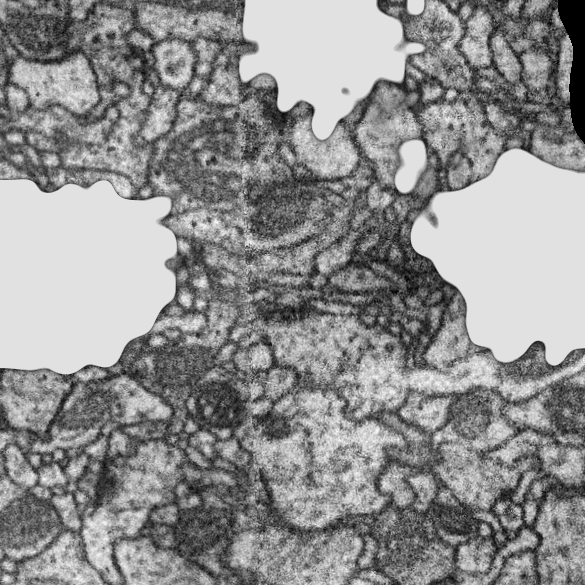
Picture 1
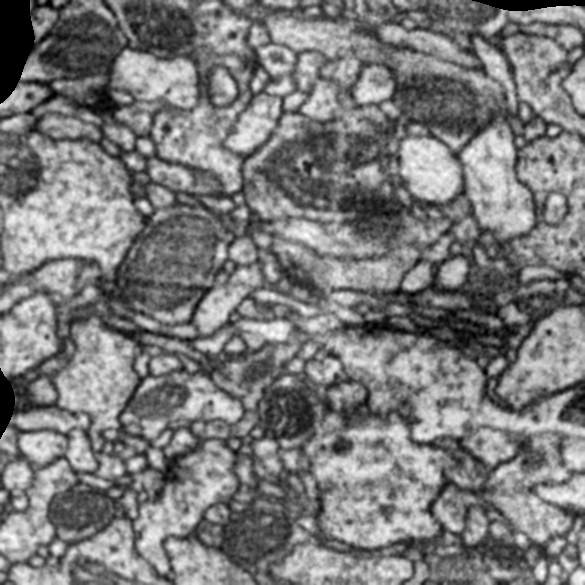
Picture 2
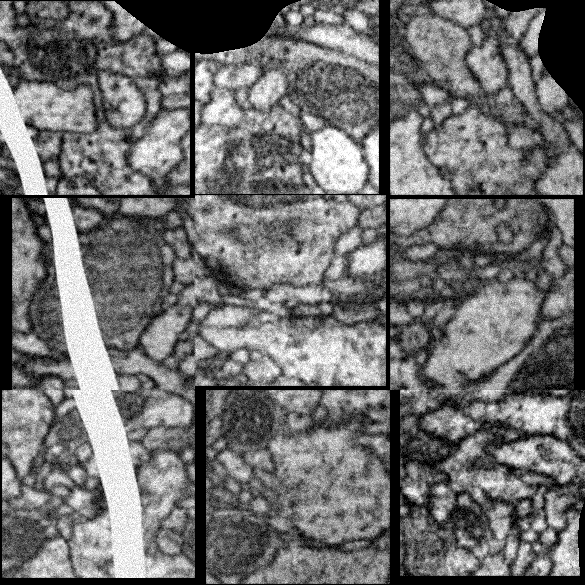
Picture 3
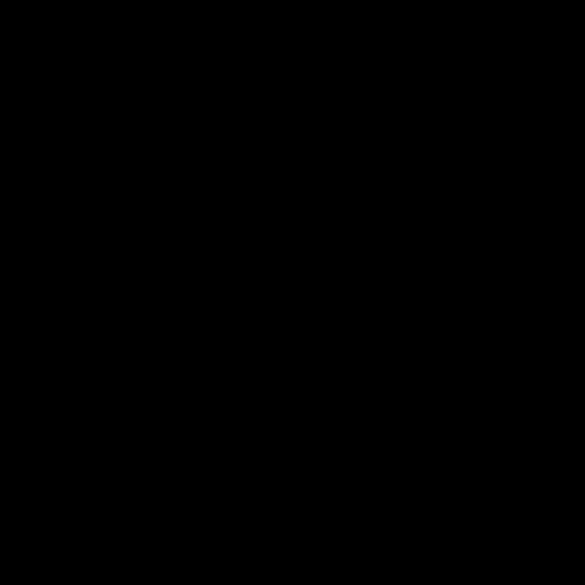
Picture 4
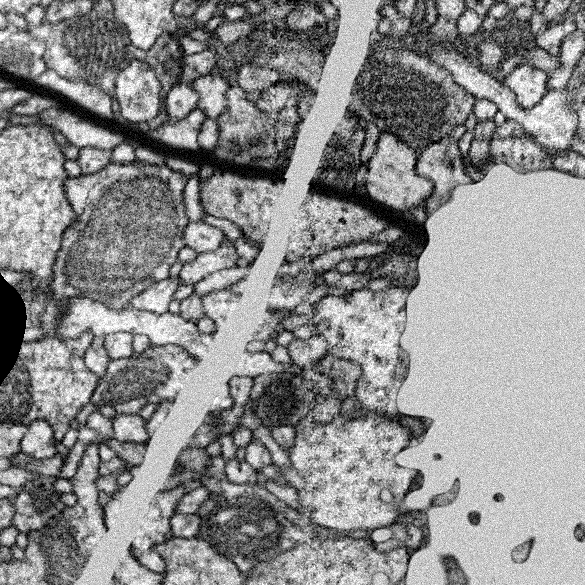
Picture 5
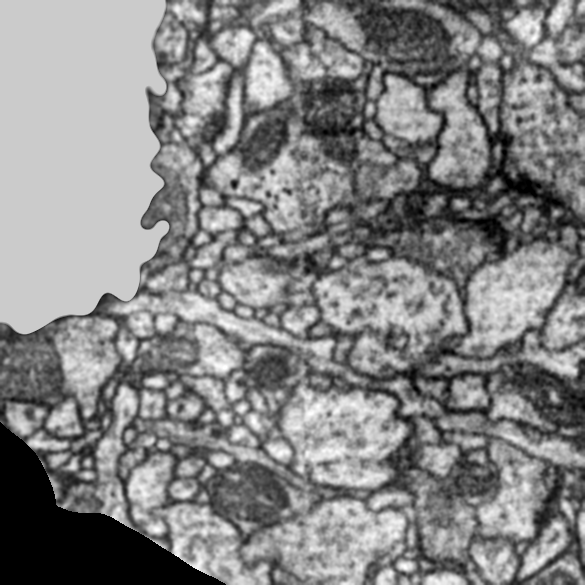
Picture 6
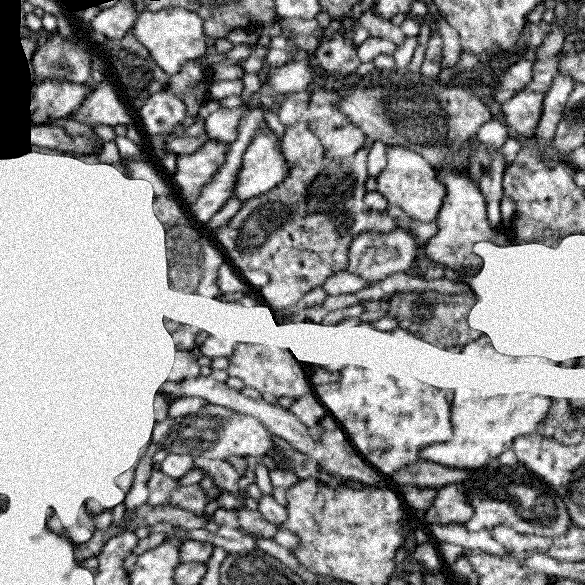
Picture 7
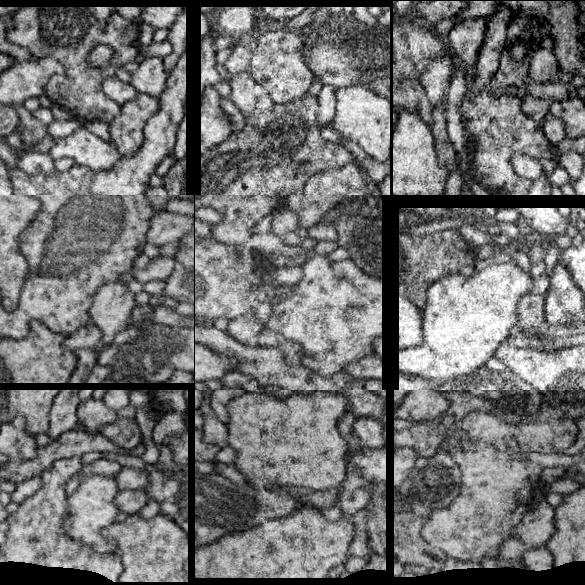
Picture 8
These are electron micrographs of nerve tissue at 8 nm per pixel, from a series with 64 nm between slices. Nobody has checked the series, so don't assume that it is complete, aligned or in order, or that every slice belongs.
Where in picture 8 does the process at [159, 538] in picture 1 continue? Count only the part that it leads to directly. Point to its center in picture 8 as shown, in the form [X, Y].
[131, 502]

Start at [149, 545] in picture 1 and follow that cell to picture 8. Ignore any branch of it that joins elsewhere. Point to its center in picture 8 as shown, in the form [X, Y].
[153, 551]

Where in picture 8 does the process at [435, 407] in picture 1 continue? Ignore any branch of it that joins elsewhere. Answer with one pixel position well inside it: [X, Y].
[425, 402]

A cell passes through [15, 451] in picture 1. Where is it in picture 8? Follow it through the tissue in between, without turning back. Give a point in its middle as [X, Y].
[12, 440]

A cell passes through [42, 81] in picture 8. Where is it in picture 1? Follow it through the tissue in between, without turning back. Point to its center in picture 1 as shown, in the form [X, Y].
[71, 83]

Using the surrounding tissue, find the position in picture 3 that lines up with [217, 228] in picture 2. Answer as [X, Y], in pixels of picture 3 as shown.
[157, 245]

